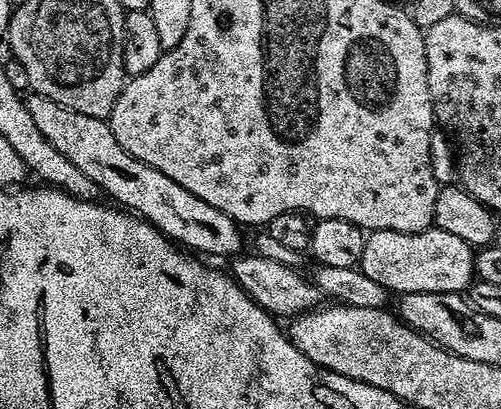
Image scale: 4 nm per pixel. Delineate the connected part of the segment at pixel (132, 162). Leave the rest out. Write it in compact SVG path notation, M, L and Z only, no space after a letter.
M34 93L28 94L25 102L30 116L33 117L33 123L37 125L41 137L48 145L69 161L73 161L73 165L77 165L77 169L81 169L81 173L85 173L89 181L96 183L104 196L116 199L119 202L116 204L132 216L152 223L172 244L192 252L200 251L195 252L200 256L235 257L244 250L245 235L243 239L239 232L242 231L240 224L221 213L221 209L205 205L201 197L193 197L193 193L181 189L181 185L165 177L165 173L134 159L113 137L111 124L107 119L94 119L81 113L73 113Z

